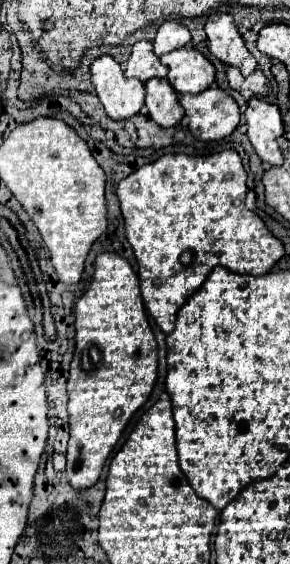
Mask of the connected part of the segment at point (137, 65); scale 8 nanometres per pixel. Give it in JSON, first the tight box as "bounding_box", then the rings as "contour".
{"bounding_box":[126,41,168,83],"contour":[[[138,41],[132,47],[132,55],[126,61],[126,71],[128,77],[136,77],[142,83],[146,83],[152,77],[166,77],[168,69],[160,63],[160,59],[154,55],[152,51],[152,43],[150,41]]]}

